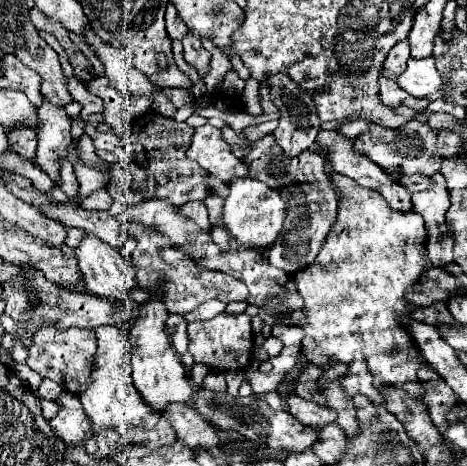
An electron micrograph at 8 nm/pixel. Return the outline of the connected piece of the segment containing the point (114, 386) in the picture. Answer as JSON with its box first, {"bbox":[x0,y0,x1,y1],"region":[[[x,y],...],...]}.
{"bbox":[79,327,159,429],"region":[[[99,327],[95,333],[97,333],[99,347],[93,357],[93,373],[87,389],[79,395],[87,417],[95,427],[105,427],[105,429],[117,427],[121,423],[133,423],[133,425],[143,425],[147,429],[153,429],[159,417],[157,413],[153,413],[153,409],[145,403],[145,399],[133,385],[125,331],[121,327]]]}

